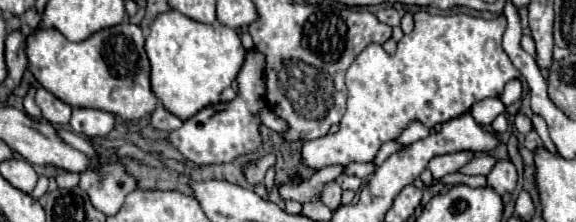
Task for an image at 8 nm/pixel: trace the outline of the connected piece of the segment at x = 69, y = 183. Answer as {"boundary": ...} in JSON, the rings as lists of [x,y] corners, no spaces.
{"boundary":[[[59,172],[55,180],[57,180],[57,186],[59,186],[59,188],[73,188],[73,186],[77,186],[77,182],[79,182],[79,174]]]}

